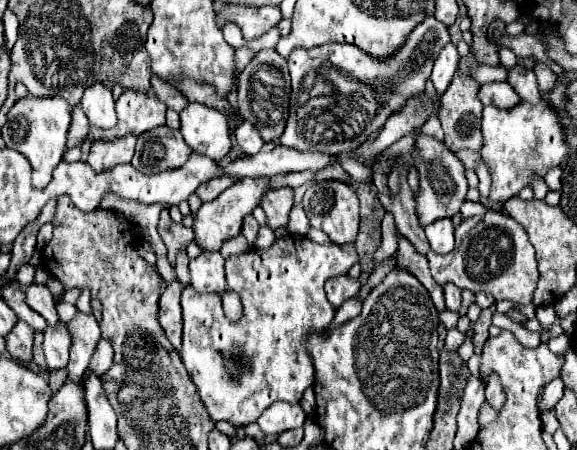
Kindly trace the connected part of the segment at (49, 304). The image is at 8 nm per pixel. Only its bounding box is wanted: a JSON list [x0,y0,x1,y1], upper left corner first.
[26,284,58,326]

